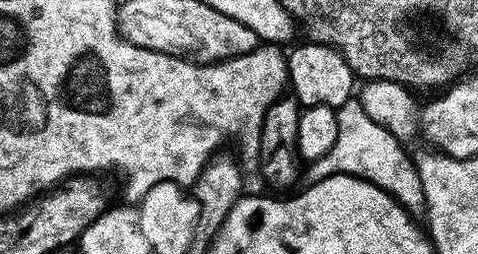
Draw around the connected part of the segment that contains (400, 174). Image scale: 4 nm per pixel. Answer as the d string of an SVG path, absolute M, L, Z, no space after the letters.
M351 98L342 108L337 109L340 122L340 138L336 138L336 146L324 158L313 161L310 168L305 169L304 180L307 185L318 184L330 176L355 176L375 184L380 190L388 193L398 201L407 212L422 214L426 210L424 186L418 173L418 165L405 152L403 141L398 140L384 126L372 122L364 110L361 99Z

